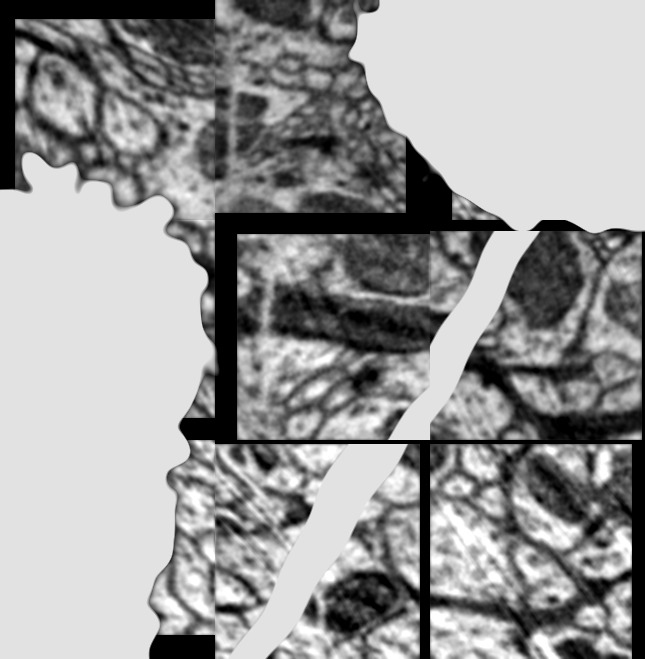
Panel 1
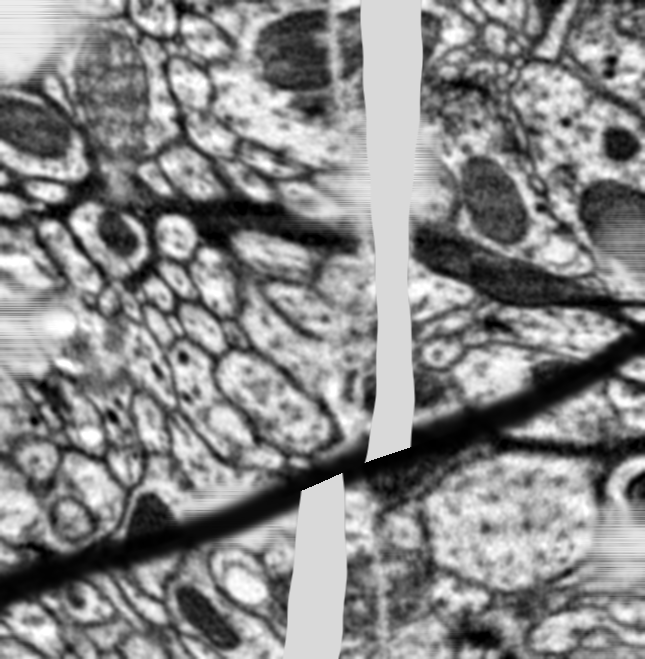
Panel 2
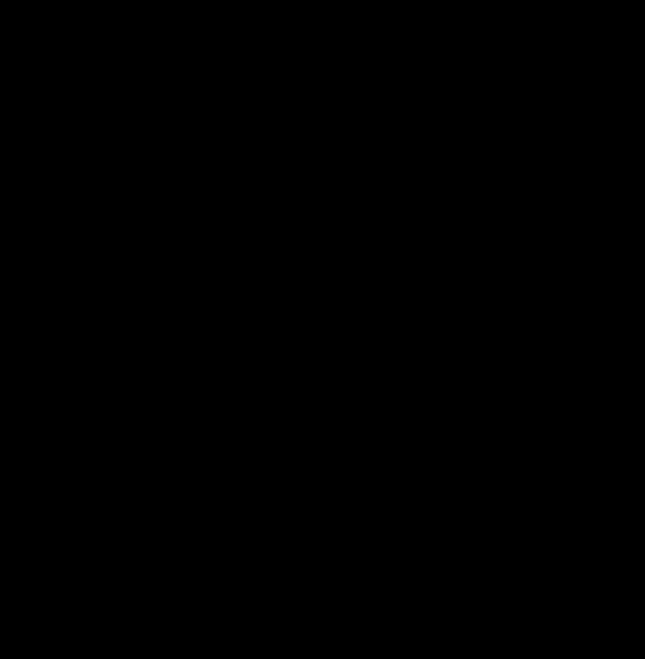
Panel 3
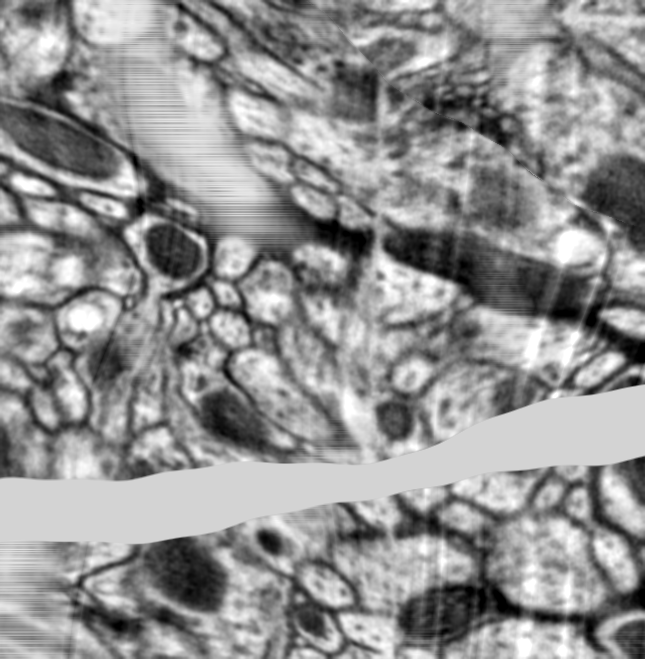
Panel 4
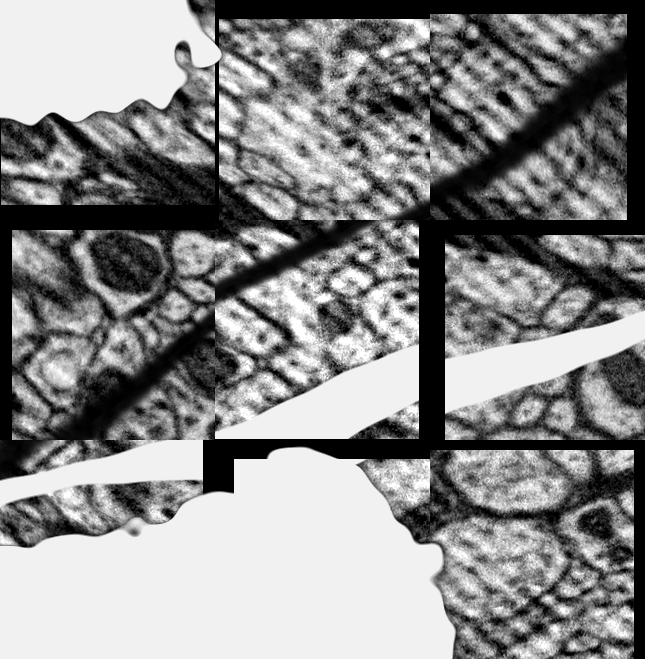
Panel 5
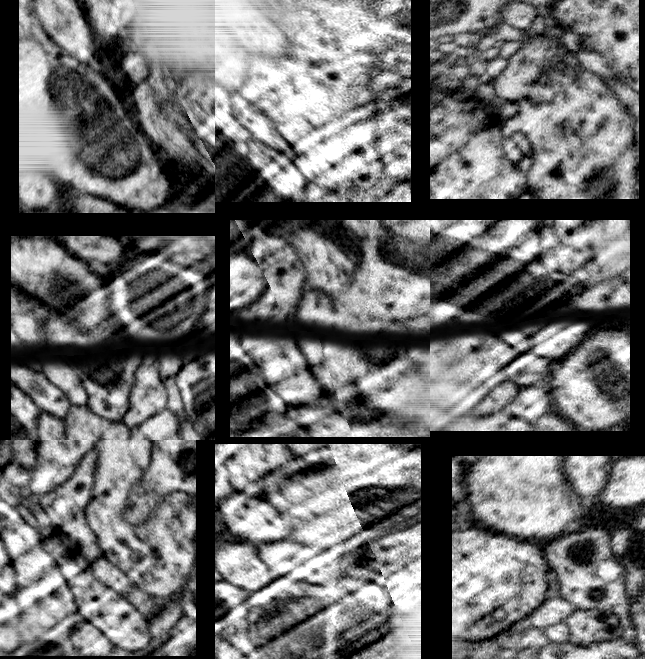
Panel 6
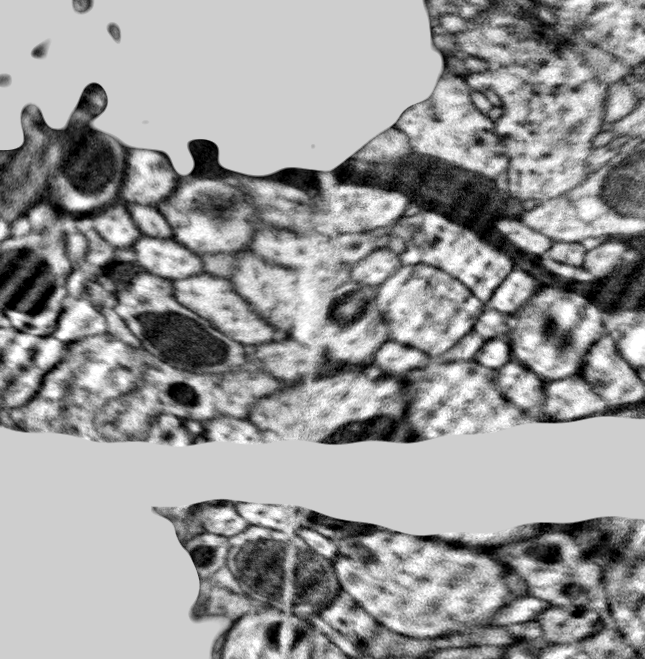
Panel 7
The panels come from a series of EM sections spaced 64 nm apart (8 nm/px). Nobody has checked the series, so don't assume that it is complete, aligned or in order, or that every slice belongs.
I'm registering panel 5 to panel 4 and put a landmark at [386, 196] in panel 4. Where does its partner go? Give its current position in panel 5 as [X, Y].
[346, 192]

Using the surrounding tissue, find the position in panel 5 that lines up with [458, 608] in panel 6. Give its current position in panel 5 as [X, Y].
[476, 594]

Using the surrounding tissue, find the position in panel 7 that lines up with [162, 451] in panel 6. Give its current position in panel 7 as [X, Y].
[145, 380]

